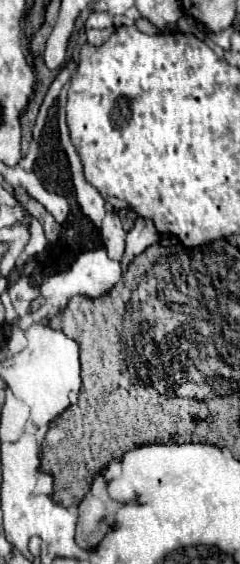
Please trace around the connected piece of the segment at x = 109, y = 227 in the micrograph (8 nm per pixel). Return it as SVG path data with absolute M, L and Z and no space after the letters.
M109 209L107 215L105 215L105 219L103 219L101 235L103 235L105 249L107 249L109 257L121 261L121 259L123 259L123 251L125 251L127 231L123 229L123 223L121 223L119 215L117 215L113 209Z

